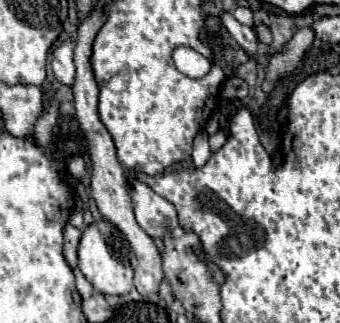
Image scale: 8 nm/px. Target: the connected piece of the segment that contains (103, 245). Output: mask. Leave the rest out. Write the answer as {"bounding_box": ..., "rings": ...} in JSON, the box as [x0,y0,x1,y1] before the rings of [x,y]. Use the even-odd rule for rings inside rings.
{"bounding_box":[78,220,134,294],"rings":[[[96,220],[82,230],[78,244],[78,268],[102,294],[128,294],[132,290],[134,252],[128,240],[108,220]]]}

